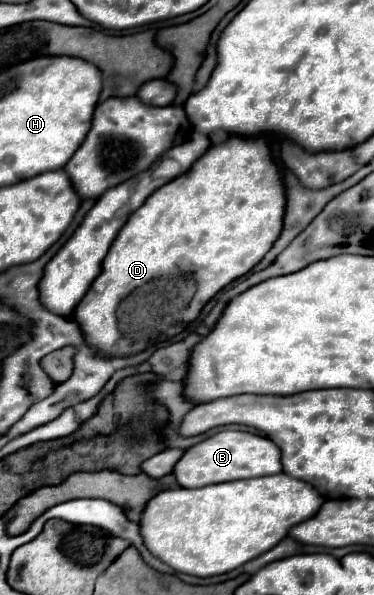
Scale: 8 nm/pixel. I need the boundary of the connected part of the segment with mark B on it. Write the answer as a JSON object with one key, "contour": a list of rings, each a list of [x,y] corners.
{"contour":[[[234,430],[218,432],[202,440],[200,444],[188,448],[184,456],[178,460],[178,464],[174,466],[176,480],[184,488],[202,488],[210,484],[268,476],[268,474],[278,474],[278,472],[282,472],[280,450],[272,440],[252,434],[252,432],[234,432]]]}

